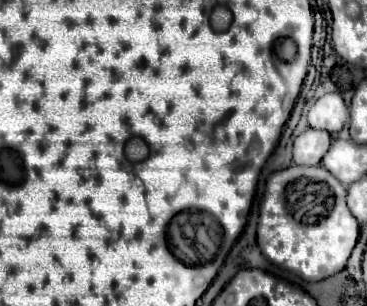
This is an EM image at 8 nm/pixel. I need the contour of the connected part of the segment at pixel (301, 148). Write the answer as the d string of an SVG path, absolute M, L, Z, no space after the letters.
M307 129L293 141L293 163L295 165L319 165L327 153L331 135L327 131Z

